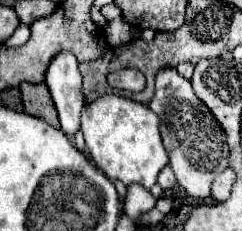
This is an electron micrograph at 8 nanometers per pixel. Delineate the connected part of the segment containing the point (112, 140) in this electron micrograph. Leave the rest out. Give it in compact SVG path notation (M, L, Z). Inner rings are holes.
M104 95L94 103L88 103L82 111L82 133L90 151L90 161L110 181L122 181L124 185L140 183L150 189L156 183L158 173L168 163L168 153L160 137L160 119L146 105L120 95Z

